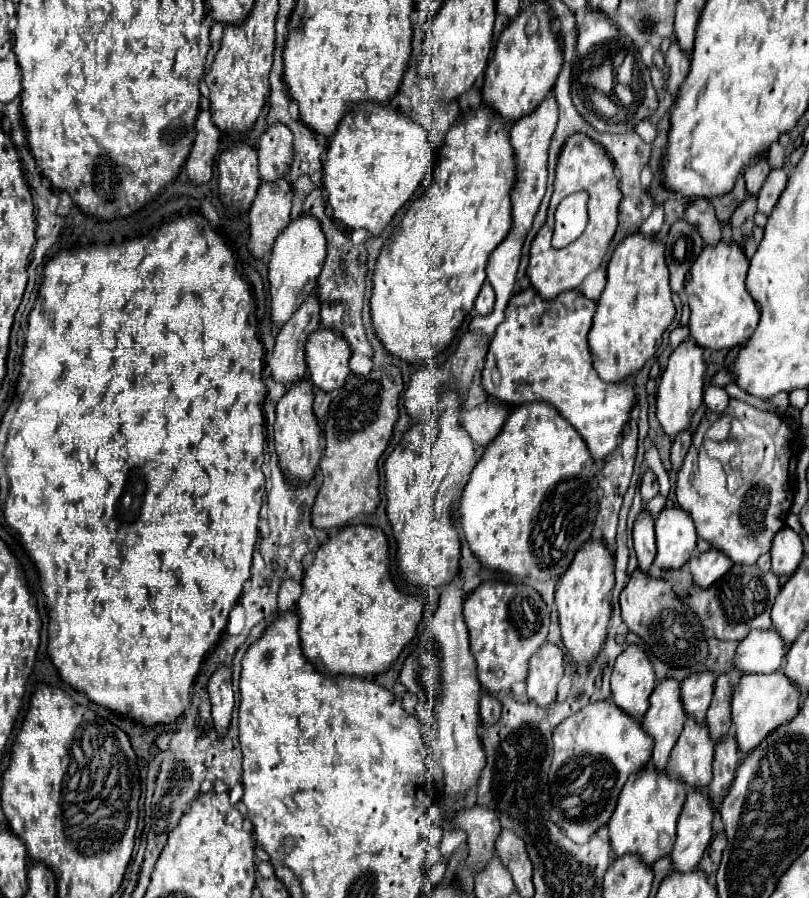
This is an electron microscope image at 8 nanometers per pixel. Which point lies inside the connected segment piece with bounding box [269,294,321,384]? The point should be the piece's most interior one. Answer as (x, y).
(288, 365)

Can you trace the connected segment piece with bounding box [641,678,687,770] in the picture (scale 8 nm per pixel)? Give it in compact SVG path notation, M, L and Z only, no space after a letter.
M661 680L649 700L649 710L643 718L643 730L655 740L653 766L663 770L667 758L685 724L683 704L679 704L679 680Z

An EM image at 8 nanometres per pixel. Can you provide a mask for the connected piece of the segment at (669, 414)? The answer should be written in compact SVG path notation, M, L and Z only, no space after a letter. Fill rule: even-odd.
M691 338L681 342L669 356L669 362L661 374L659 388L657 388L657 420L661 422L663 430L671 438L675 438L681 430L685 430L691 424L693 412L703 402L705 370L707 370L707 364L703 358L703 348L695 344Z

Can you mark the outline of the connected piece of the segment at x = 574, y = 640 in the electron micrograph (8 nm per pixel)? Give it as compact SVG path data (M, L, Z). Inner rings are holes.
M587 540L581 552L575 554L571 568L559 578L555 590L555 604L559 608L559 622L561 622L561 638L567 650L567 656L575 664L589 664L599 654L605 636L607 624L611 618L611 590L615 584L613 578L615 556L603 544L603 540Z

